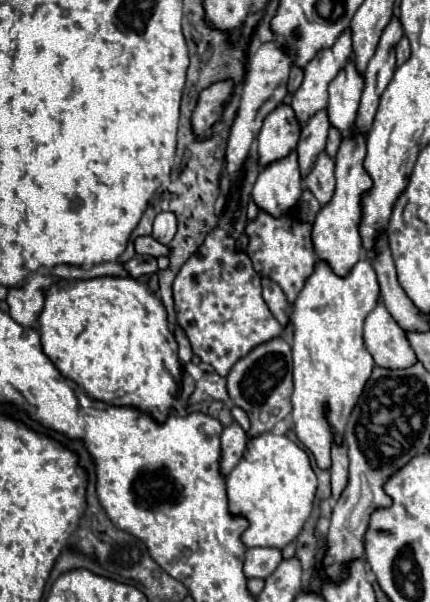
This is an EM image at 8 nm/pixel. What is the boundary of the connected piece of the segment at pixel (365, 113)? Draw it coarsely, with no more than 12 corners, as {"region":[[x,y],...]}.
{"region":[[400,19],[386,25],[364,71],[354,129],[366,135],[378,101],[396,71],[394,47],[404,35]]}

